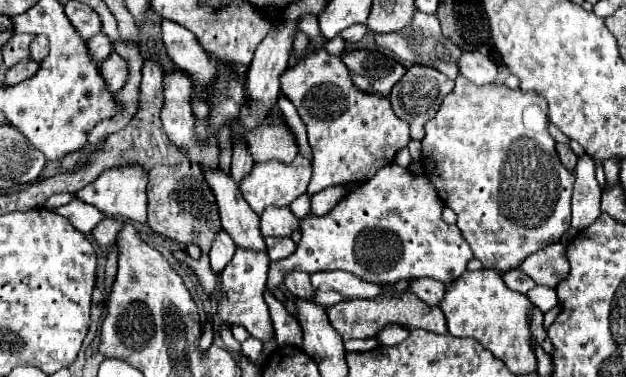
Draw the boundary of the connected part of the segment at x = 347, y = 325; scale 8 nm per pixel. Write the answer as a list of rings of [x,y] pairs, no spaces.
[[[410,290],[400,292],[400,294],[384,294],[378,298],[364,298],[364,300],[346,300],[338,302],[334,306],[326,308],[330,324],[336,328],[336,332],[342,336],[342,340],[352,340],[352,338],[374,338],[380,330],[384,330],[388,324],[398,324],[408,330],[430,330],[436,334],[446,334],[446,318],[438,306],[428,306],[426,302],[420,302]]]

